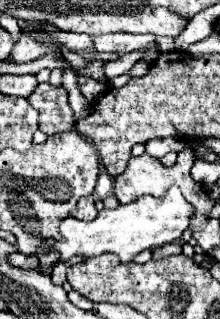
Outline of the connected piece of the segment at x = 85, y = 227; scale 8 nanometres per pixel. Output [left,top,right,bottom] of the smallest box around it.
[38,186,194,262]

